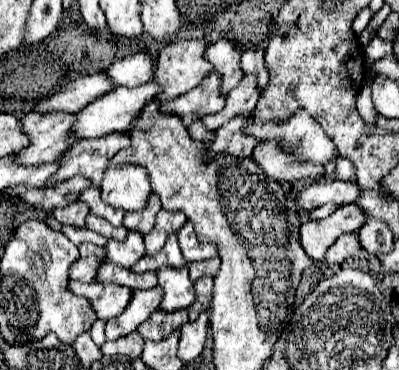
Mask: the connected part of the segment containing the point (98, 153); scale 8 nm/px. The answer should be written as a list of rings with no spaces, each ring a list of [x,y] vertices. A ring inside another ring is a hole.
[[[108,134],[98,140],[80,140],[74,146],[56,160],[60,166],[52,178],[48,178],[46,186],[52,186],[56,182],[68,180],[76,174],[86,176],[94,186],[100,186],[102,174],[108,166],[108,160],[122,148],[128,148],[130,140],[126,134]]]

